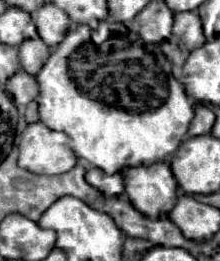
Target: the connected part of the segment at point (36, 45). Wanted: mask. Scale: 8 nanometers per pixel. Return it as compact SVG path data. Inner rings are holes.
M27 39L27 41L23 41L23 45L19 47L19 59L21 59L23 69L27 73L31 73L31 75L37 75L39 69L43 67L43 63L49 57L49 51L51 49L41 39Z

